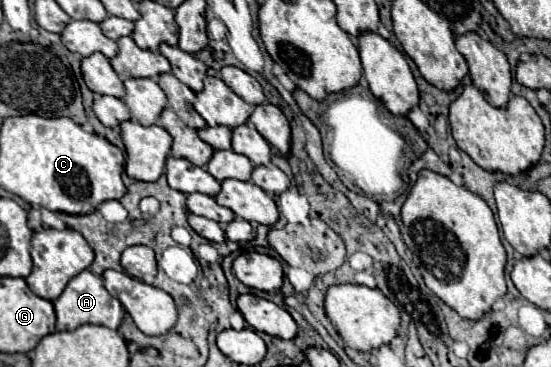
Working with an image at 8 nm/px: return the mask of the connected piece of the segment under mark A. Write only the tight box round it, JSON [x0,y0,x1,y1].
[54,270,124,330]

